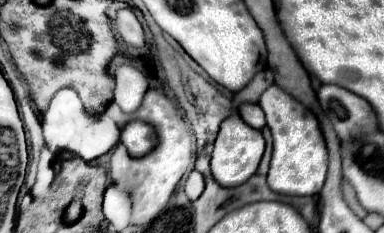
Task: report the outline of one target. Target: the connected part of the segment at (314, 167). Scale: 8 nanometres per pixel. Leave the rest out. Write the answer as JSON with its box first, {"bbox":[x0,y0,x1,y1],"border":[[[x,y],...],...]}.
{"bbox":[259,84,327,196],"border":[[[277,84],[269,86],[261,94],[259,106],[265,112],[267,126],[271,128],[273,134],[273,158],[267,174],[269,188],[277,194],[293,194],[293,196],[319,194],[327,174],[327,146],[317,116],[303,104],[299,104],[293,96],[283,92]]]}

